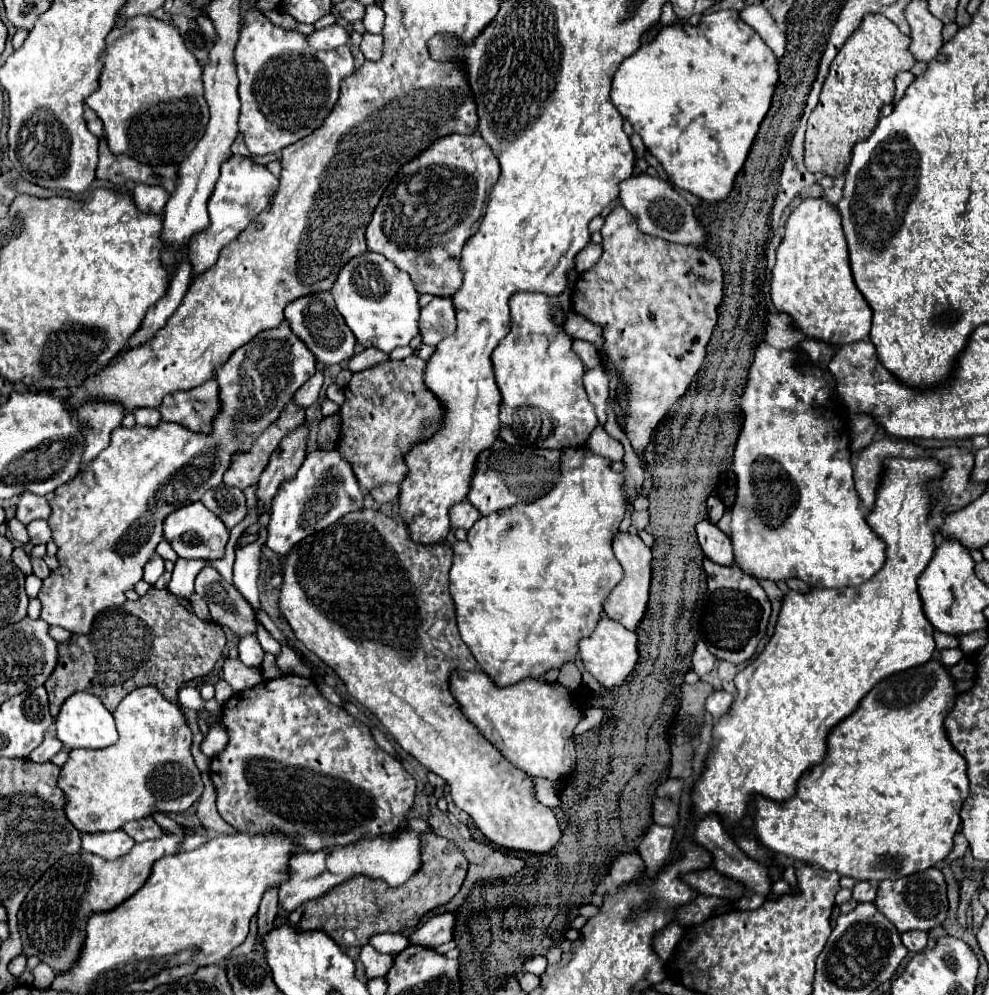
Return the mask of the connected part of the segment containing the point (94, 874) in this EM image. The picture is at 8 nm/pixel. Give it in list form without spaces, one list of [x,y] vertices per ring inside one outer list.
[[[161,812],[153,818],[167,832],[167,838],[135,844],[127,856],[113,862],[81,850],[63,856],[59,864],[51,866],[37,880],[19,910],[19,934],[25,956],[37,956],[55,972],[67,972],[77,964],[85,942],[87,918],[95,912],[109,912],[131,898],[149,878],[153,864],[167,854],[175,854],[177,846],[183,842],[183,830],[177,822]]]

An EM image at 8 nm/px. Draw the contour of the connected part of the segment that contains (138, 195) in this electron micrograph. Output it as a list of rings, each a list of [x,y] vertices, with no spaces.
[[[139,184],[131,190],[131,196],[135,198],[135,206],[145,214],[163,214],[163,208],[167,202],[167,192],[163,192],[161,186]]]

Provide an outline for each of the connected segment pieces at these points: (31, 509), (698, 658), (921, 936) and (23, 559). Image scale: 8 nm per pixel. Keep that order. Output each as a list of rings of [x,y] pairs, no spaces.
[[[25,492],[19,502],[17,502],[17,520],[21,524],[29,524],[37,518],[49,518],[51,516],[51,506],[45,500],[45,496],[35,496],[31,492]]]
[[[703,640],[695,646],[695,650],[691,654],[691,664],[693,664],[693,672],[697,672],[699,676],[705,676],[707,672],[711,672],[713,664],[715,664],[715,656],[709,652],[709,648]]]
[[[925,930],[905,932],[905,934],[901,934],[901,940],[909,952],[921,952],[927,946],[927,932]]]
[[[23,548],[13,550],[13,562],[19,570],[23,570],[25,574],[31,574],[31,560],[29,560],[29,554]]]

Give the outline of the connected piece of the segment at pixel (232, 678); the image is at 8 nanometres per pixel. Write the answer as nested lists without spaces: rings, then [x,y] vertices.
[[[227,658],[223,664],[223,678],[231,684],[231,688],[235,692],[243,692],[247,688],[253,688],[257,682],[261,682],[263,678],[259,676],[259,672],[247,668],[239,658]]]

